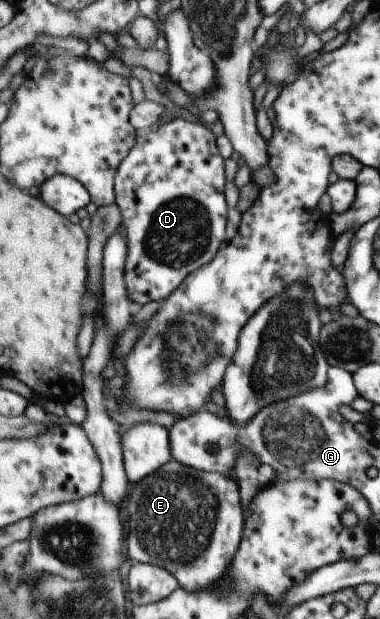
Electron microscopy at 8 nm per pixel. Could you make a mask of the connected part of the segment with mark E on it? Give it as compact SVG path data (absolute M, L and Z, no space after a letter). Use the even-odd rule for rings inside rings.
M170 459L156 472L152 472L150 477L146 477L146 481L142 481L142 485L134 485L130 489L128 495L128 503L126 503L126 513L128 513L128 535L126 535L126 555L134 561L143 564L152 564L161 566L162 569L169 570L171 574L180 582L181 586L189 592L197 589L211 589L213 581L216 581L230 561L234 551L237 551L238 541L240 541L240 531L242 531L242 508L238 499L238 485L234 483L235 479L230 479L226 475L220 475L218 472L202 472L195 470L190 466L183 466L180 462Z

